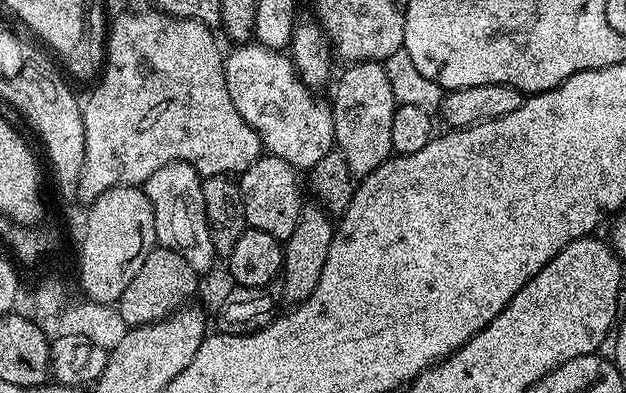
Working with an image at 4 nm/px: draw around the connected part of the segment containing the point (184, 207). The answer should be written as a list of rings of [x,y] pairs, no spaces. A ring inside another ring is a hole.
[[[174,160],[151,174],[143,185],[153,206],[156,243],[175,252],[188,253],[190,265],[197,274],[205,274],[217,260],[208,230],[202,181],[203,178],[193,165],[184,160]]]

